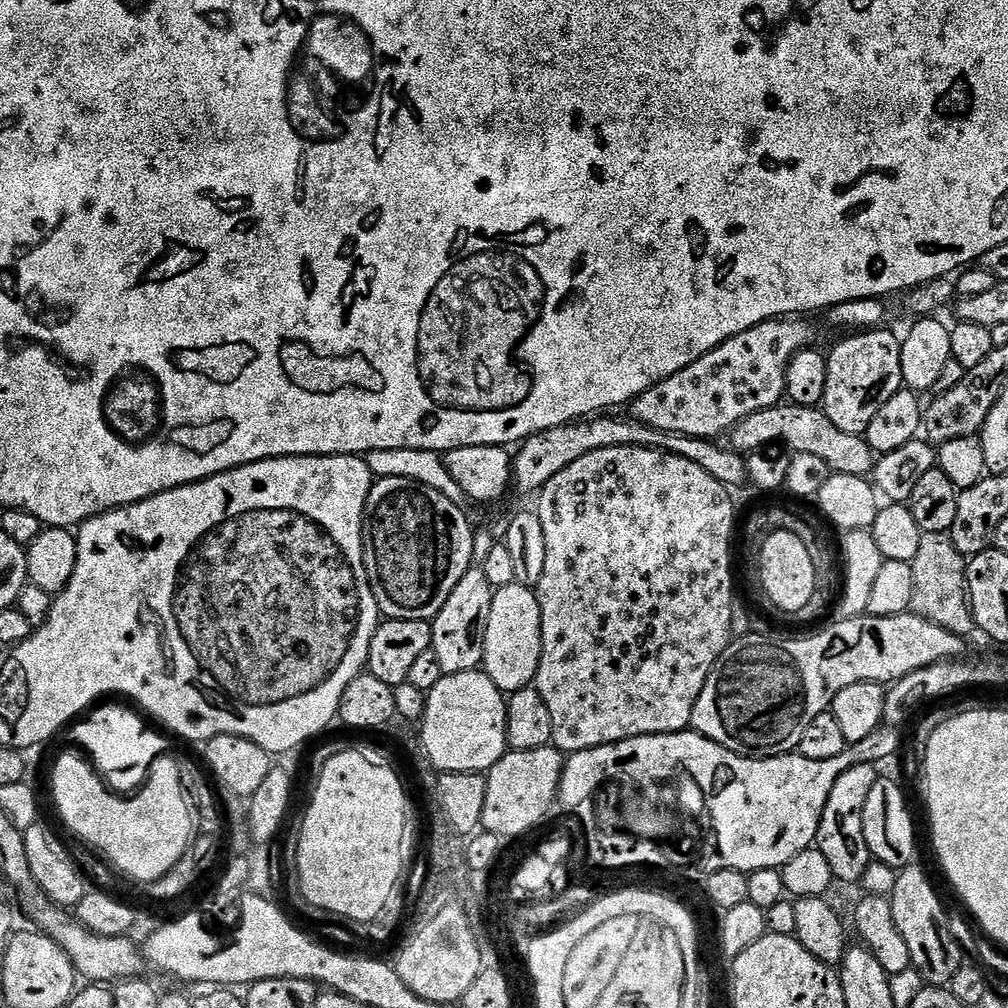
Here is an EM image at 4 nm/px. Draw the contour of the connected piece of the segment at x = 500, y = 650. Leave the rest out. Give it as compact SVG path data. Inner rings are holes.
M517 583L495 589L490 618L486 622L483 671L488 673L501 692L511 694L535 681L541 654L542 618L535 591Z

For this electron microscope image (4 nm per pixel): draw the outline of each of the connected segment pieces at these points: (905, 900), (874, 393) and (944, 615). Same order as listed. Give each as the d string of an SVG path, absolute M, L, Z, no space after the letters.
M913 862L907 868L899 869L897 885L890 897L894 910L894 922L898 922L898 931L910 949L912 967L918 970L928 986L951 985L954 974L966 962L966 956L948 925L948 916L944 913L944 904L932 885L932 880Z
M860 330L848 334L841 344L827 353L826 394L822 405L826 418L846 430L846 434L864 436L878 410L904 388L902 378L901 337L885 330Z
M925 532L911 565L914 570L912 602L915 615L950 630L955 636L967 637L968 631L974 628L972 605L968 603L968 560L958 554L958 546L954 546L951 535Z

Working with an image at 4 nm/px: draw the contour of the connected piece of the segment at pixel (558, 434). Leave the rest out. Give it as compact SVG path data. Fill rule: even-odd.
M616 414L600 416L597 418L584 418L579 422L563 424L557 428L551 428L540 432L536 436L529 436L519 445L514 456L514 488L515 491L539 493L540 489L554 478L554 474L562 474L570 462L578 462L586 454L603 448L614 446L634 446L635 448L659 448L662 452L669 452L675 456L686 458L694 462L694 466L702 466L706 474L718 478L718 482L725 484L729 490L737 490L743 484L749 483L748 461L741 453L732 447L720 445L716 440L703 440L702 438L690 438L686 434L670 434L654 430L650 426L640 424L637 420L625 418L622 420Z

